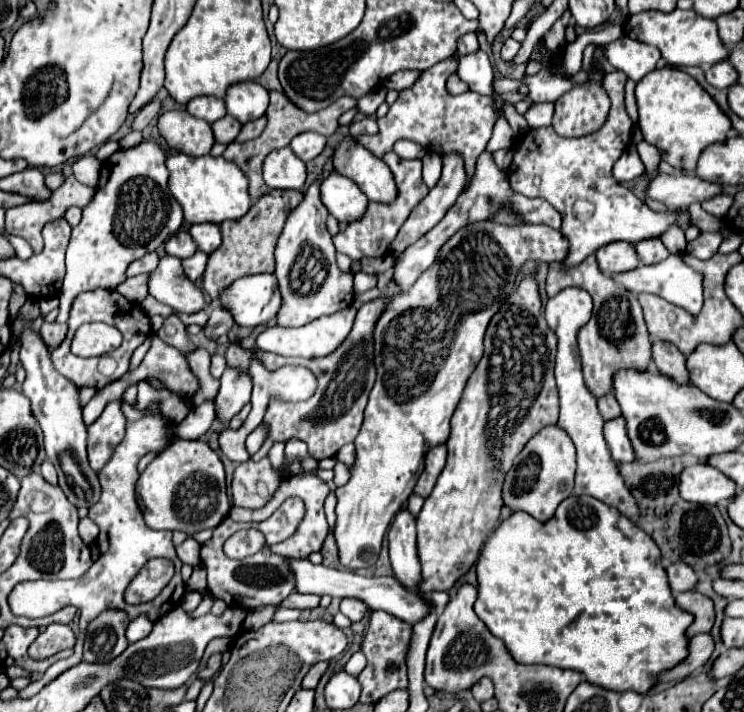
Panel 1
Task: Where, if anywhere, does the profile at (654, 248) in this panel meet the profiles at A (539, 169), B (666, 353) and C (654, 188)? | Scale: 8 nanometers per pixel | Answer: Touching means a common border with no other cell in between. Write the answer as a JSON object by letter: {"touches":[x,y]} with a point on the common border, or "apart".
{"A":{"touches":[647,240]},"B":"apart","C":"apart"}

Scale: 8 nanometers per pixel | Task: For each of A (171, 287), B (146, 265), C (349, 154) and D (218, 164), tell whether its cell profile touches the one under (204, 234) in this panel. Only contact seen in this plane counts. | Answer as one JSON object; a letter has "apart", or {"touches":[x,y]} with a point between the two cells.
{"A":"apart","B":"apart","C":"apart","D":{"touches":[205,222]}}

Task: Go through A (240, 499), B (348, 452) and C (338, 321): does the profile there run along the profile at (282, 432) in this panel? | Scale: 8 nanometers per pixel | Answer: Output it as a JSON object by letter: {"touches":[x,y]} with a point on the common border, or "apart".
{"A":{"touches":[259,460]},"B":{"touches":[341,446]},"C":{"touches":[314,357]}}

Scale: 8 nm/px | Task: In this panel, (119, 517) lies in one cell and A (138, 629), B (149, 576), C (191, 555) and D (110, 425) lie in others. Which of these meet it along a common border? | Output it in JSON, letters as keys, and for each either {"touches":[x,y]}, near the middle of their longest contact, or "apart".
{"A":{"touches":[142,616]},"B":{"touches":[137,573]},"C":{"touches":[177,555]},"D":{"touches":[115,448]}}

